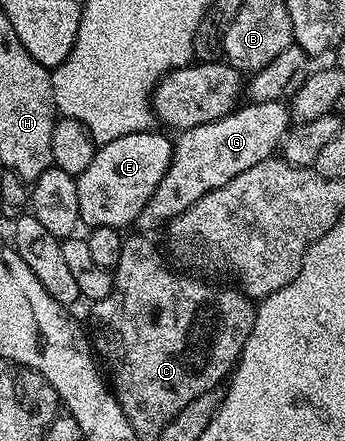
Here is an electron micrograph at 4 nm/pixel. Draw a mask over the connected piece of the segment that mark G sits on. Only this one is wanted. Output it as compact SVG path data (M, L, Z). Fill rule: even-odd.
M282 100L251 101L249 105L239 105L223 118L181 131L173 139L174 154L156 192L152 192L137 218L139 227L161 227L163 224L169 224L173 218L180 216L192 204L196 204L196 200L228 184L237 173L244 172L246 168L252 167L252 164L271 157L281 147L286 131L292 125L287 103Z

